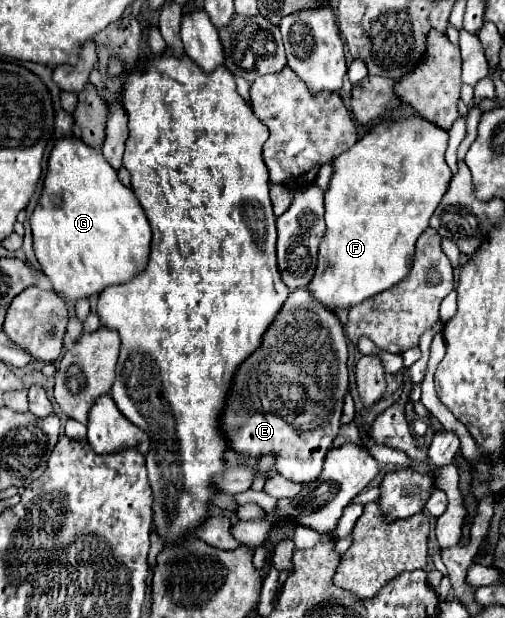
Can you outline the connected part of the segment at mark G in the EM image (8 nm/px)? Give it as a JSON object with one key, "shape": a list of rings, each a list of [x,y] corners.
{"shape":[[[75,135],[59,137],[53,145],[43,179],[43,191],[35,211],[29,217],[29,223],[37,261],[41,263],[43,273],[51,279],[53,289],[67,301],[75,303],[81,297],[89,299],[93,293],[101,293],[109,285],[125,283],[141,273],[147,265],[151,227],[141,203],[133,191],[117,179],[117,171],[107,163],[103,153],[85,145]]]}

